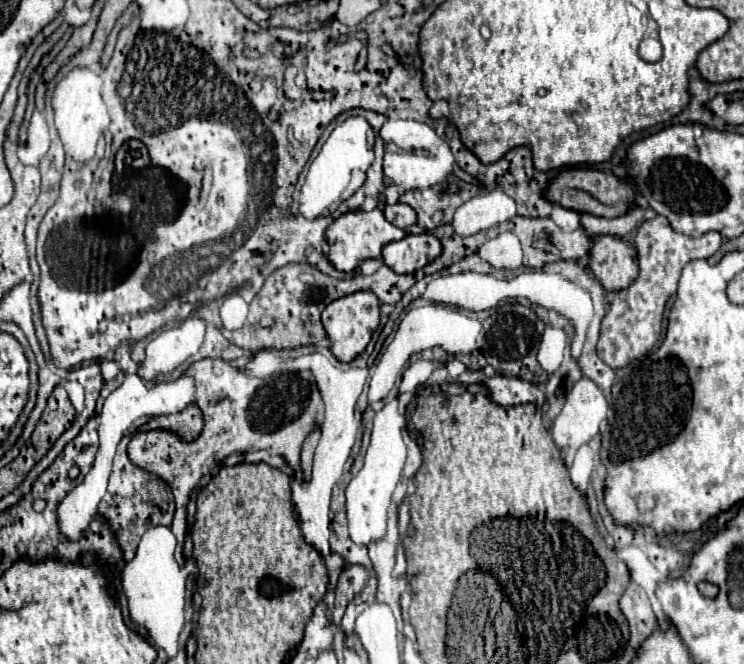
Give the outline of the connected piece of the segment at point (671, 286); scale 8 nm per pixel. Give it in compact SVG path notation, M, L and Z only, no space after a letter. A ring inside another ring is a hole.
M655 216L641 224L633 244L639 254L639 276L627 288L619 290L609 304L609 310L601 322L601 336L597 342L597 352L605 364L611 368L627 366L629 362L645 356L661 336L661 320L665 304L677 290L681 270L693 258L707 258L715 254L721 246L719 232L707 232L699 238L683 236L673 232L663 216Z

